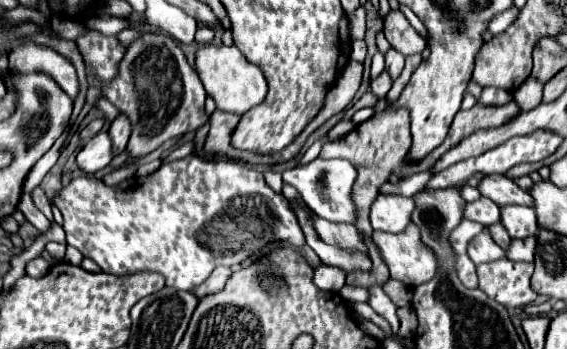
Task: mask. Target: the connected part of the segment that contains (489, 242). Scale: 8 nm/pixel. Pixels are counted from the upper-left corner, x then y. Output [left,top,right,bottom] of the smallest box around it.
[467,230,505,264]

